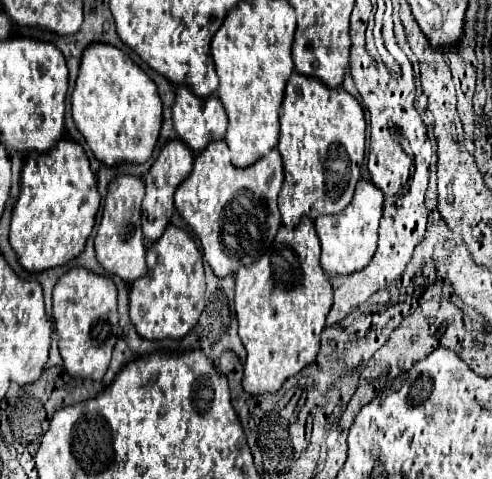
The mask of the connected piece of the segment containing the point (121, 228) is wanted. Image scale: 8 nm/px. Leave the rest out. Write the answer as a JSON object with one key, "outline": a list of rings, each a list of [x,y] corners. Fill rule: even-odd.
{"outline":[[[117,175],[107,189],[103,217],[95,235],[97,261],[109,275],[121,277],[125,283],[133,283],[145,275],[145,245],[141,231],[141,199],[145,195],[145,183],[135,175]]]}

